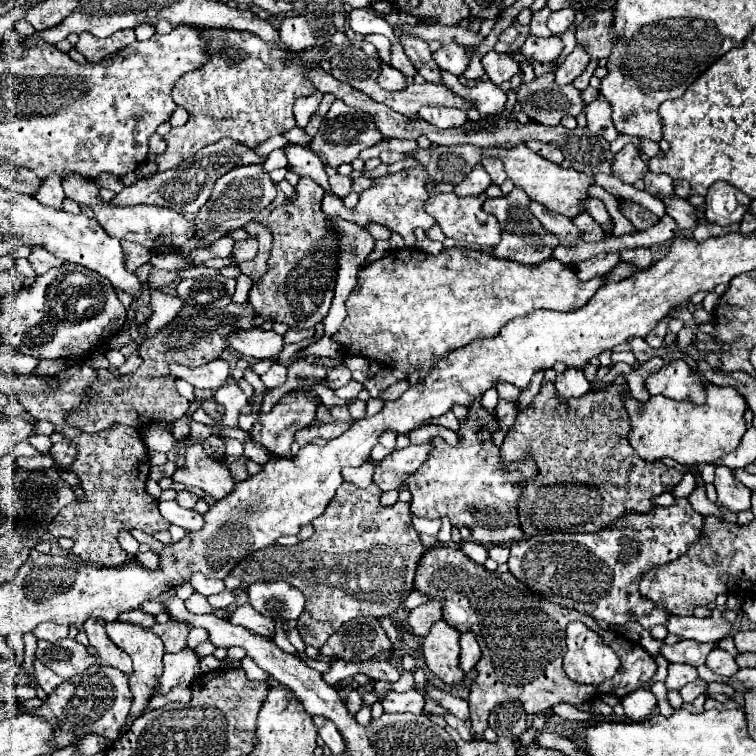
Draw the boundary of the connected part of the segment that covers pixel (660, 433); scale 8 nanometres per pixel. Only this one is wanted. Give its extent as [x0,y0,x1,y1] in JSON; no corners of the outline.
[624,384,748,464]

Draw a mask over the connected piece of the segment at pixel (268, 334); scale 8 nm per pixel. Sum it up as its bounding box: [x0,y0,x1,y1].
[228,330,284,360]

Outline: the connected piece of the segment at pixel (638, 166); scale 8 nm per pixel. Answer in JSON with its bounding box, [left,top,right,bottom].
[612,144,648,184]

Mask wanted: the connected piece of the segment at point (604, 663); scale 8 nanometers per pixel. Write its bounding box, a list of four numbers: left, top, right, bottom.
[564,622,620,688]

